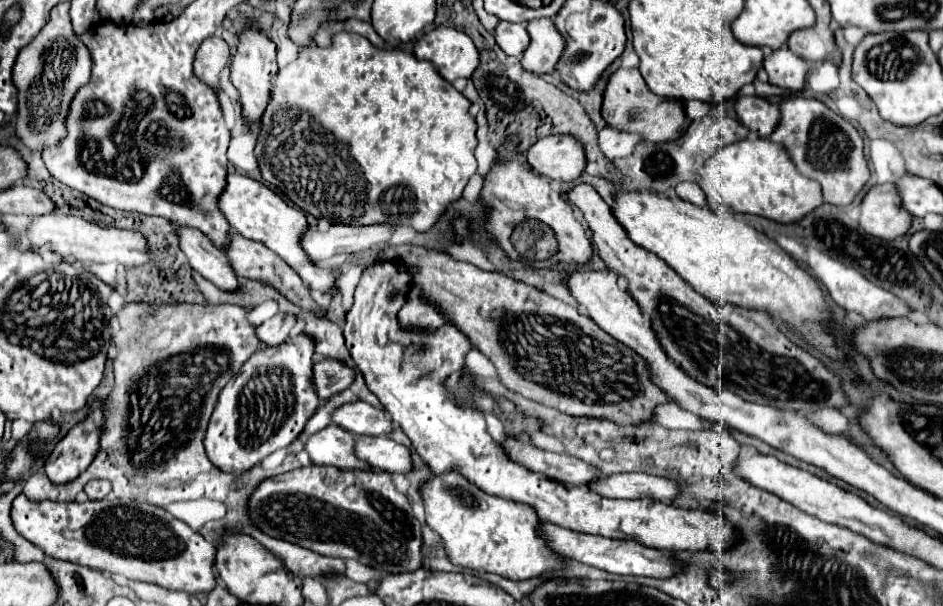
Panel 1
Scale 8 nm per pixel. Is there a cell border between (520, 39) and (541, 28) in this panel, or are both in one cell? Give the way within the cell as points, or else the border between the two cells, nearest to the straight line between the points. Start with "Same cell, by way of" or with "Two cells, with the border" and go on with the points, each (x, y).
Two cells, with the border (520, 57), (522, 56), (522, 53), (524, 53), (524, 51), (528, 49), (528, 47), (531, 45), (531, 37), (527, 30), (527, 24)

